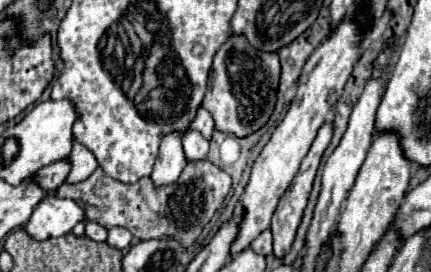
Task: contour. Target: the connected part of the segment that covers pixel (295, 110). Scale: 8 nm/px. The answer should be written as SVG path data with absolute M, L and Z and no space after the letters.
M348 16L338 26L338 32L334 32L334 36L330 36L326 40L326 44L322 44L322 48L316 48L310 54L310 58L306 60L306 64L302 66L296 96L288 108L284 120L278 124L270 142L264 146L264 150L260 152L260 156L256 158L256 162L250 170L250 180L240 198L244 216L242 216L242 222L238 224L238 234L230 246L230 256L246 250L250 246L250 242L270 226L272 212L278 206L282 192L286 192L286 188L294 180L302 158L310 150L310 144L316 138L318 128L324 124L326 116L332 112L336 100L340 98L344 84L350 78L352 68L358 58L360 58L358 28L354 28L354 24L350 24L350 16Z

